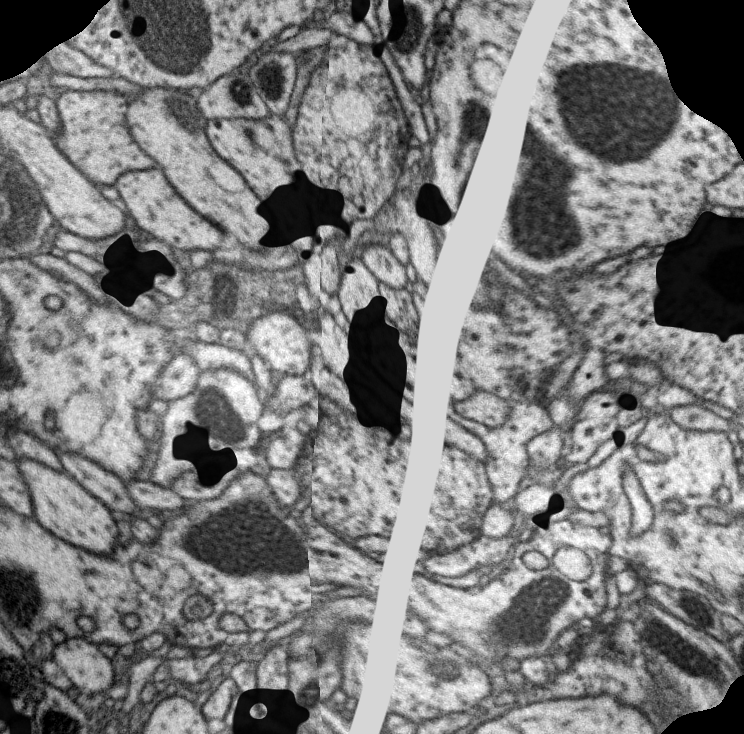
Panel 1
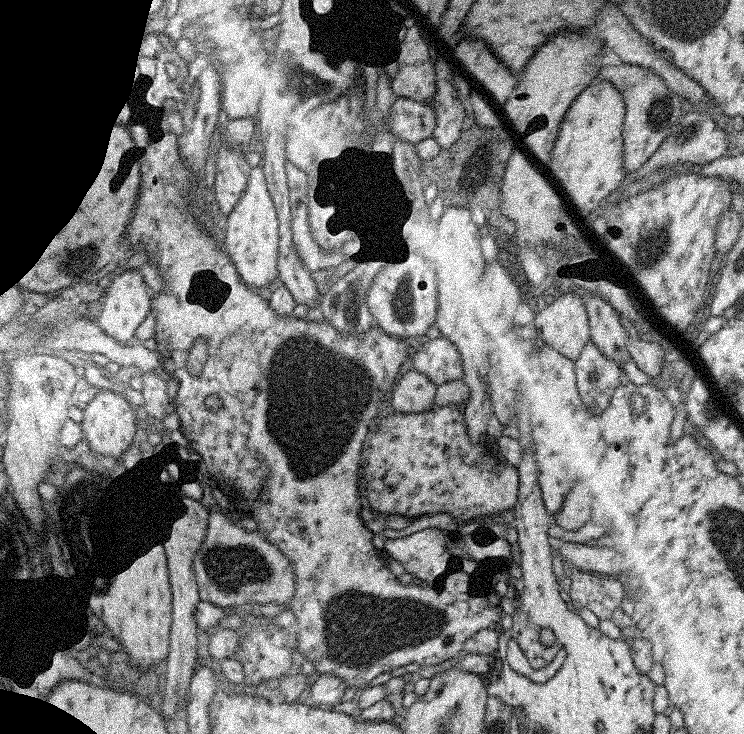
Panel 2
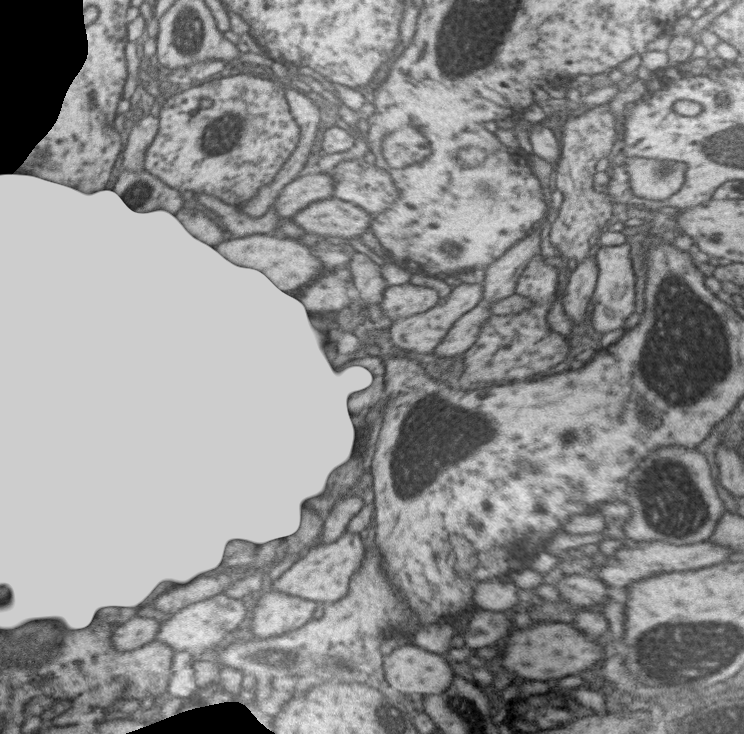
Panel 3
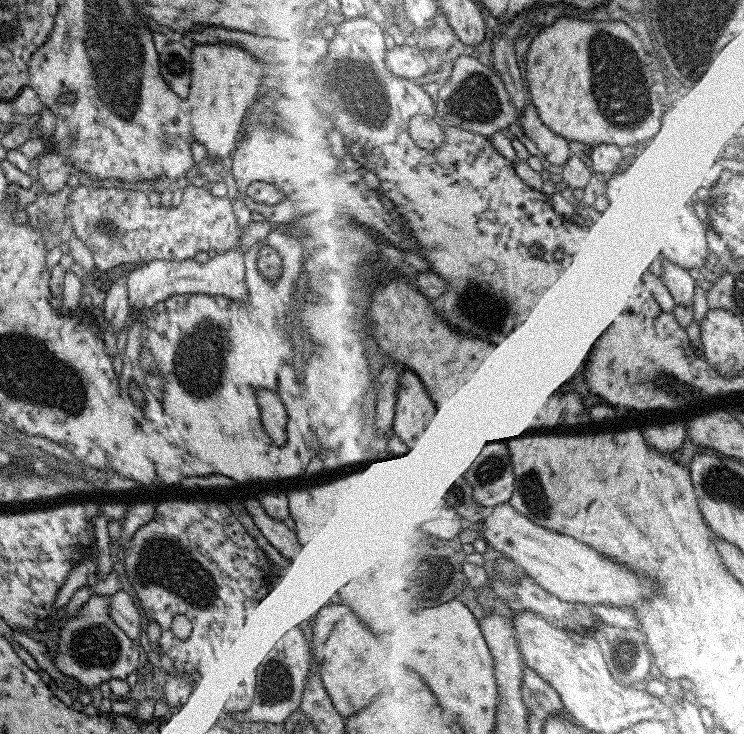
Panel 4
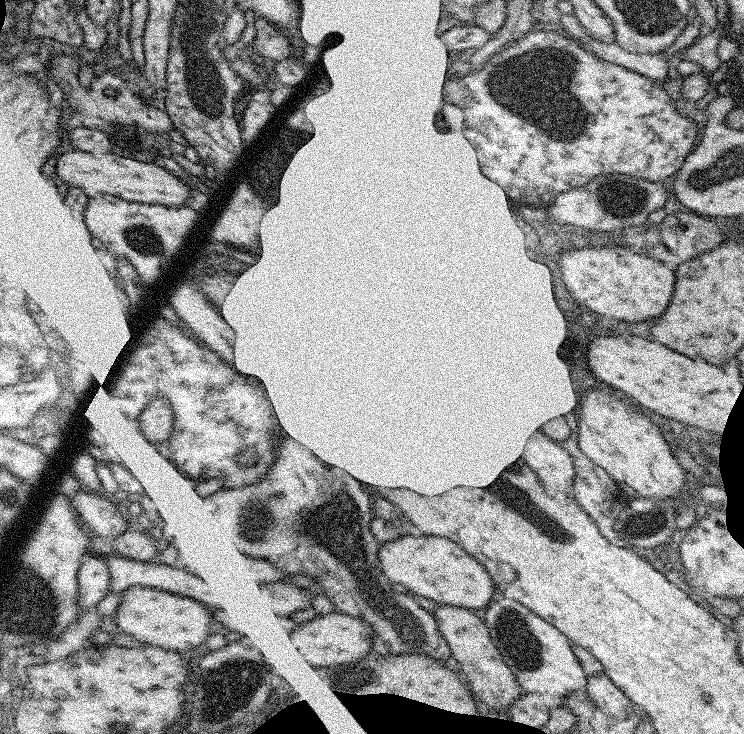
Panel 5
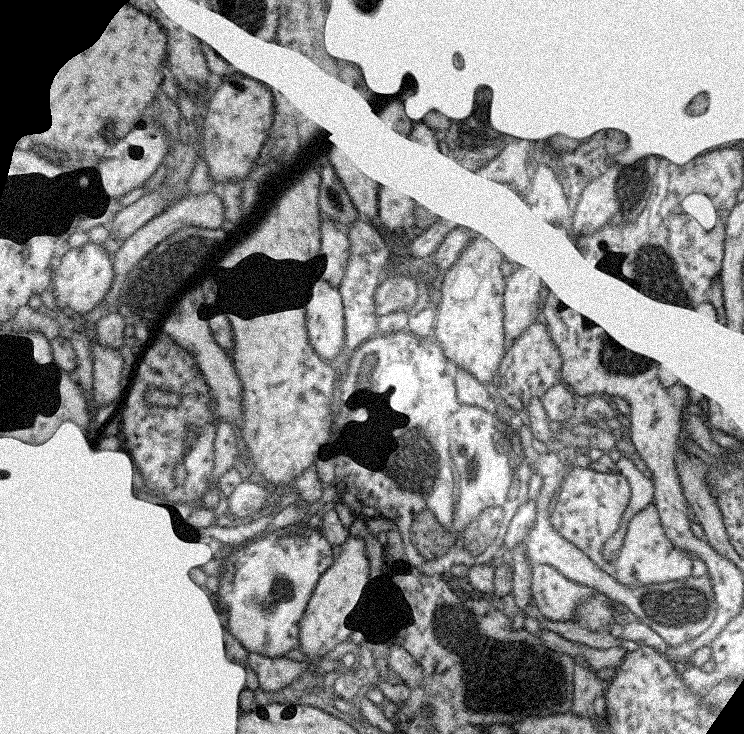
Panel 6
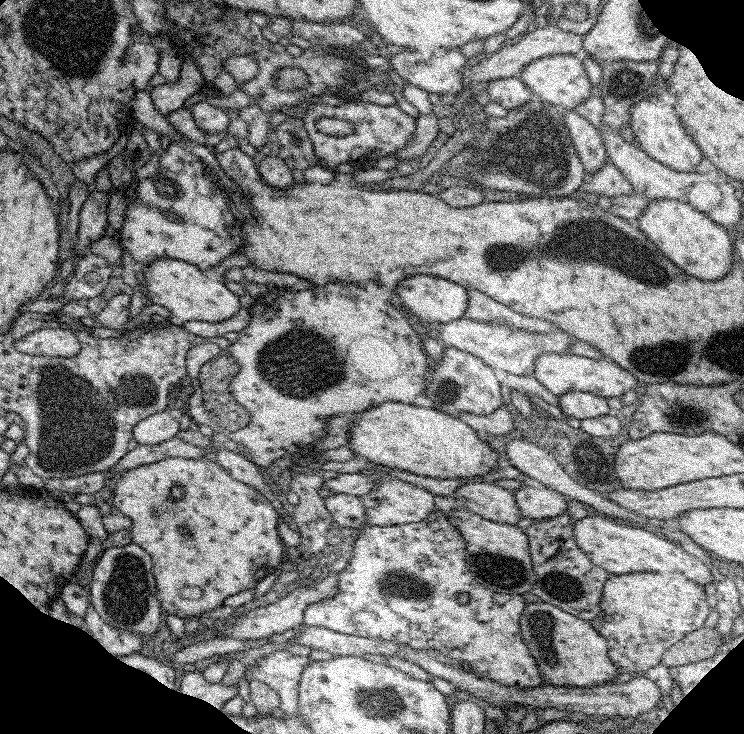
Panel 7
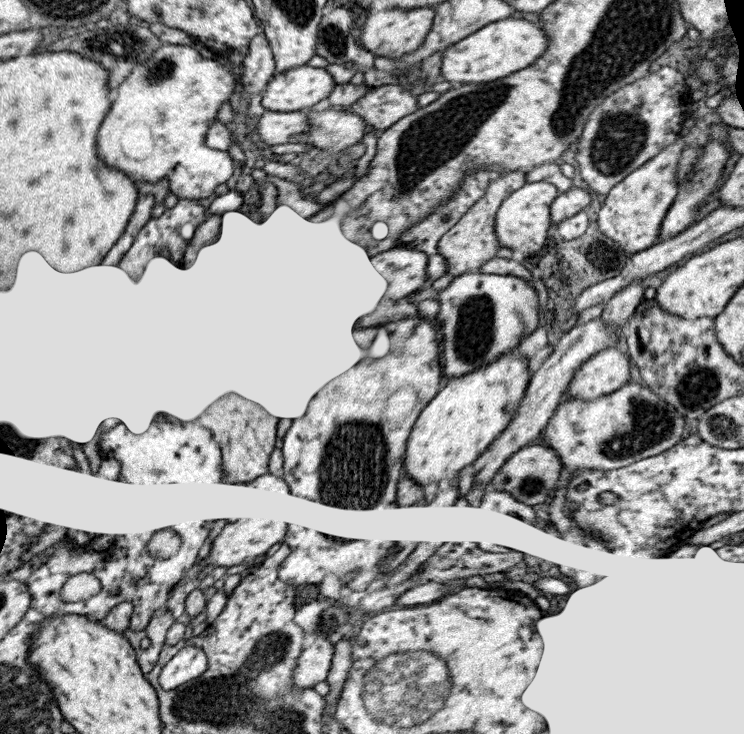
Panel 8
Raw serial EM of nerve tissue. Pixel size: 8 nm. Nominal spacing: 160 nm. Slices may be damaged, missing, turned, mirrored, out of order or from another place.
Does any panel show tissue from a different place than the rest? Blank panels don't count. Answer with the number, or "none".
none

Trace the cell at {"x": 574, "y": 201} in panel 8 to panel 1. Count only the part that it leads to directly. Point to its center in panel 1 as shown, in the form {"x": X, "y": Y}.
{"x": 286, "y": 345}

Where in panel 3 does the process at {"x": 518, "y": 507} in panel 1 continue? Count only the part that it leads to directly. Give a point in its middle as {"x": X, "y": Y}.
{"x": 580, "y": 285}

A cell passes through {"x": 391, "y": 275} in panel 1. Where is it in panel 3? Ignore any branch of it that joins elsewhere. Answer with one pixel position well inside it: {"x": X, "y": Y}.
{"x": 301, "y": 191}

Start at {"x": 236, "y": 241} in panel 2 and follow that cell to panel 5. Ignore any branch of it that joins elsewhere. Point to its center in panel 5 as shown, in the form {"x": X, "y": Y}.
{"x": 439, "y": 568}

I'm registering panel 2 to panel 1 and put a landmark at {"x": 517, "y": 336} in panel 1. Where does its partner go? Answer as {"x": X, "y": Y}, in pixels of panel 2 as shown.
{"x": 634, "y": 465}

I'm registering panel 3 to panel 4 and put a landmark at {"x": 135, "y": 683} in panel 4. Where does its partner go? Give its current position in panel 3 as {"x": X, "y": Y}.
{"x": 147, "y": 60}

